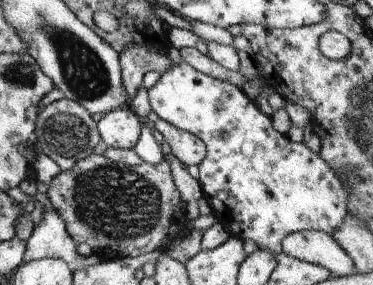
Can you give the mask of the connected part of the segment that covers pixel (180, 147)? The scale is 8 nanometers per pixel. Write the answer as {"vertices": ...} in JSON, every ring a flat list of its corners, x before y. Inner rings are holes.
{"vertices":[[163,119,154,122,153,128,160,140,166,140,172,153,187,167,207,161,207,146,198,136,181,130]]}

